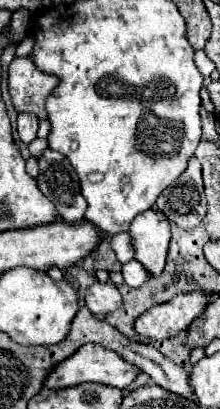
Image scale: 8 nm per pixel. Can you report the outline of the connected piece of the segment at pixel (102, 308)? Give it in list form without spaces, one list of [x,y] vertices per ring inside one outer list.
[[[107,281],[107,283],[93,283],[87,289],[85,305],[89,307],[89,311],[93,315],[113,313],[113,311],[117,311],[121,307],[121,293],[119,293],[117,285],[113,285],[111,281]]]

